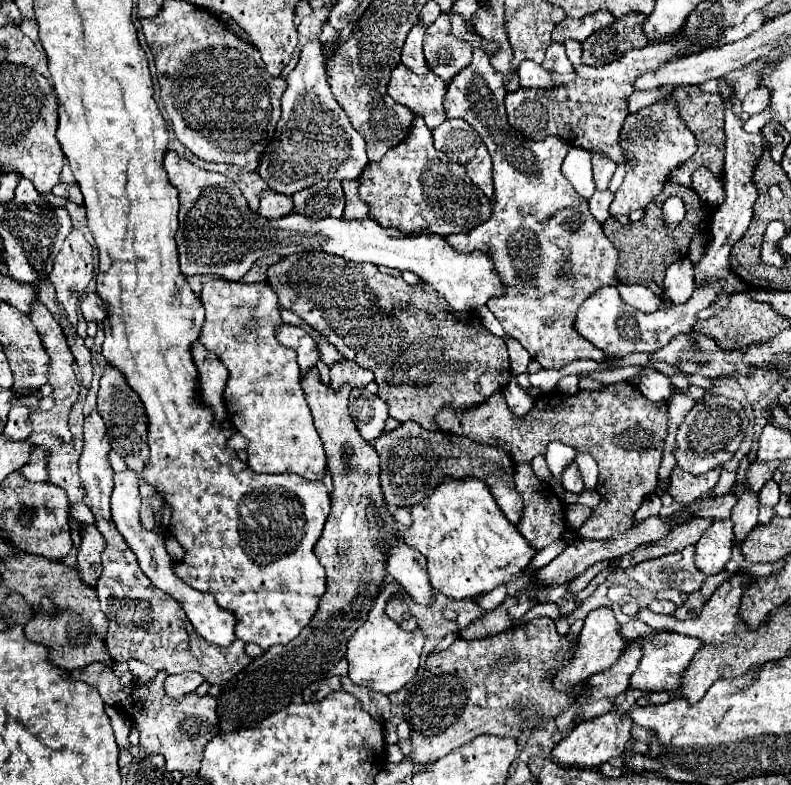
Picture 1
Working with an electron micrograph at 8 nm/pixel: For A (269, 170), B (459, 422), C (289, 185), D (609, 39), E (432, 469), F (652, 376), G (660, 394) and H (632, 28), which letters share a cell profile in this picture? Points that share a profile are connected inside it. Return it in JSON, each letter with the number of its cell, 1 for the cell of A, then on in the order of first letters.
{"A":1,"B":2,"C":1,"D":3,"E":4,"F":5,"G":5,"H":3}

